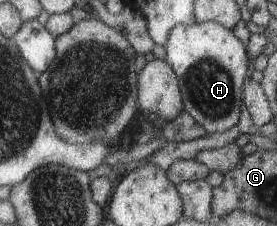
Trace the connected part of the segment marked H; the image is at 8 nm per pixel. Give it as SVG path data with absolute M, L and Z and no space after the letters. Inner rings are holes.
M214 21L177 24L164 43L164 60L172 67L178 81L183 112L208 134L222 133L236 125L243 102L243 82L247 62L244 45Z

